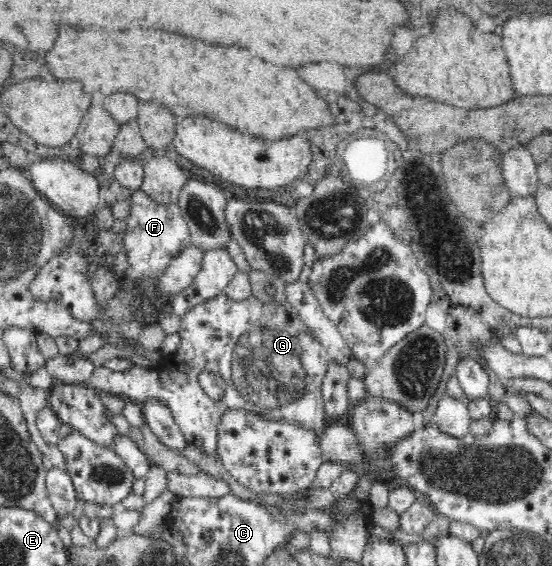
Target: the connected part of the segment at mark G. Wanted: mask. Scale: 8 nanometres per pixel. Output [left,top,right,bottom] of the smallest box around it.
[87,293,330,455]

